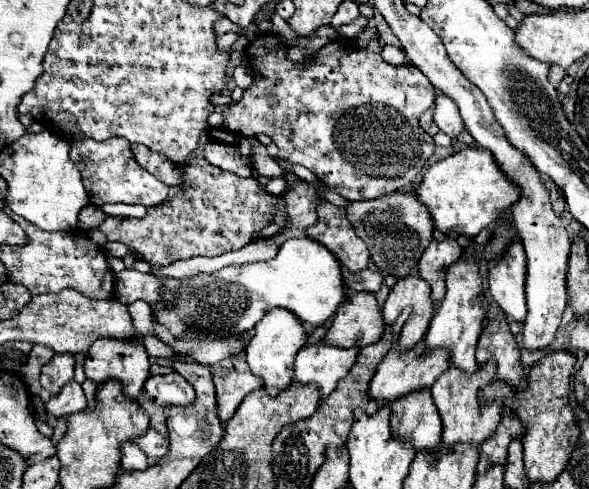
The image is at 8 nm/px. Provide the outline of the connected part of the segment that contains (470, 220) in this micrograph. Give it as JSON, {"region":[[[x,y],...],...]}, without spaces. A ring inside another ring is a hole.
{"region":[[[462,148],[460,152],[434,162],[414,194],[428,206],[436,230],[442,234],[456,232],[468,238],[474,238],[480,230],[492,226],[494,220],[518,200],[516,186],[502,178],[494,156],[484,148]]]}

